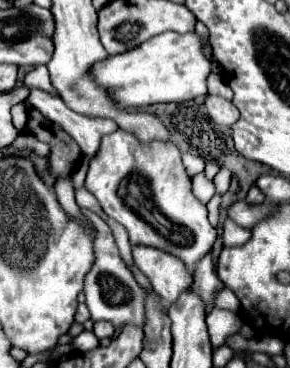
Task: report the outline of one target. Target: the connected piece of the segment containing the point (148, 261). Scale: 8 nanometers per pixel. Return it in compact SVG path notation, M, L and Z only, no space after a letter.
M132 246L134 262L150 280L154 292L168 304L172 304L190 284L192 276L182 260L170 256L164 250L150 246Z

